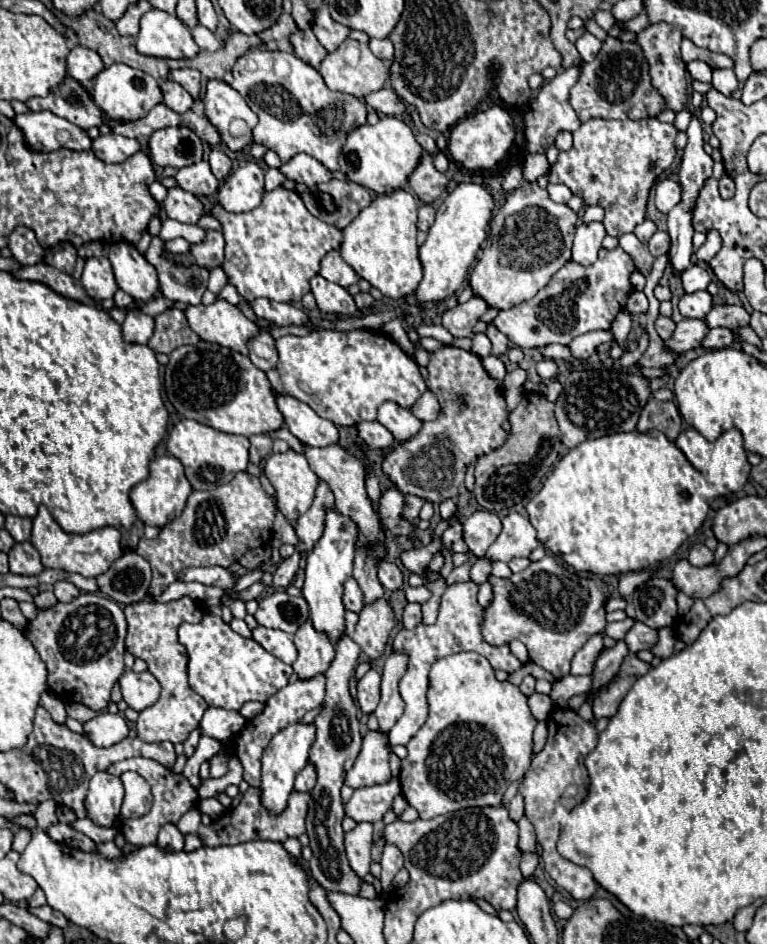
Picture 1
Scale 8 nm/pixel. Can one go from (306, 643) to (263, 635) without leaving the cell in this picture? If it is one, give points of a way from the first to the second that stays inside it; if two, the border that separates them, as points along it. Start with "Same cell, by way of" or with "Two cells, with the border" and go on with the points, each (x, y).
Two cells, with the border (292, 635), (298, 652), (297, 659), (295, 660), (295, 662), (293, 662), (292, 665)

